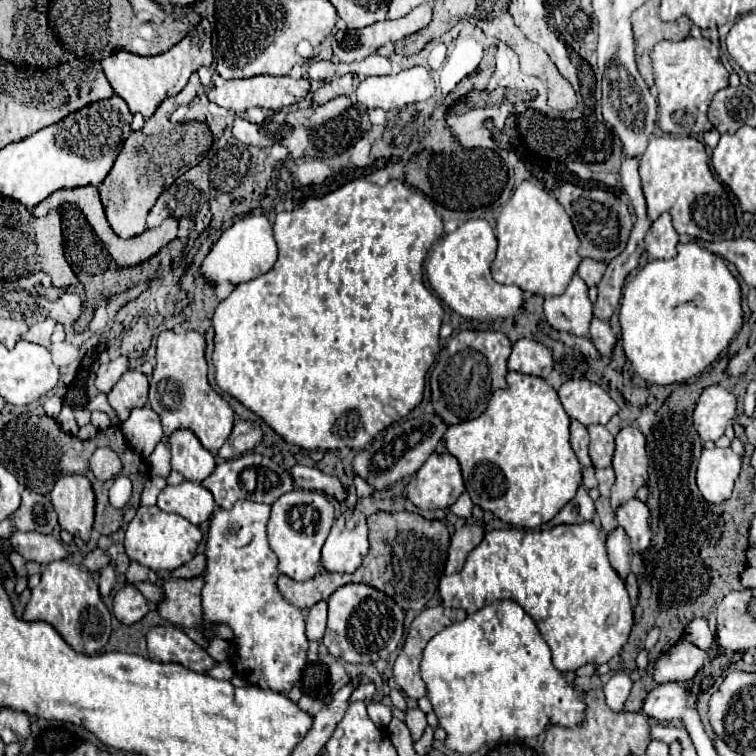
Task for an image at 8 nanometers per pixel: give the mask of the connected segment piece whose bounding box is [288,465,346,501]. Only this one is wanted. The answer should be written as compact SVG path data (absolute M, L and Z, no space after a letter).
M292 465L288 473L290 473L294 485L300 489L316 489L316 491L322 491L322 493L334 497L336 501L346 499L346 489L342 487L342 483L336 477L324 475L322 471L314 469L314 467Z

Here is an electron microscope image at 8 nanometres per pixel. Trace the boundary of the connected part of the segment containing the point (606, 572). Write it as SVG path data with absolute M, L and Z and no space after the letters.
M594 523L556 525L542 529L492 529L484 533L484 541L474 547L460 573L442 577L438 585L442 605L476 613L492 601L516 601L538 625L544 641L552 651L552 663L558 671L576 671L586 663L608 663L628 641L634 625L634 613L624 587L624 579L612 569L606 553L606 539Z

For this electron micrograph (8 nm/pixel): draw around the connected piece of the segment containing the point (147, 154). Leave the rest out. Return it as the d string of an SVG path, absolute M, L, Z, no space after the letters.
M194 73L190 77L188 85L178 95L168 97L140 131L130 133L130 137L124 141L124 145L120 149L118 159L114 161L112 171L98 185L108 223L118 237L130 239L130 237L144 233L146 231L146 215L150 213L158 195L176 177L180 177L184 171L198 165L206 157L206 153L212 145L212 133L210 133L208 125L198 123L198 121L170 123L170 119L168 119L176 107L190 103L194 99L194 95L198 93L198 89L200 89L200 79Z

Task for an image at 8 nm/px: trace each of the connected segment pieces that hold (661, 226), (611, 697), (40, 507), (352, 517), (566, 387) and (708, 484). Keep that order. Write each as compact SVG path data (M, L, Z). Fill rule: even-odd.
M662 213L646 233L646 251L654 259L672 259L676 257L678 233L672 227L668 213Z
M616 673L610 677L610 681L604 685L604 695L606 695L606 705L612 711L622 711L628 695L632 689L632 679L628 673Z
M30 489L22 491L22 503L12 517L14 517L14 525L18 531L54 533L58 525L56 511L50 503L50 497L38 495Z
M344 509L334 521L322 547L322 565L328 573L354 573L368 553L368 525L358 509Z
M588 379L566 381L558 389L558 395L566 413L582 425L606 425L618 413L616 401L600 385Z
M720 447L704 449L700 463L698 463L698 475L696 475L698 489L700 489L700 493L704 495L706 501L722 503L732 495L734 481L738 479L738 473L740 473L740 457L732 449L720 449Z

